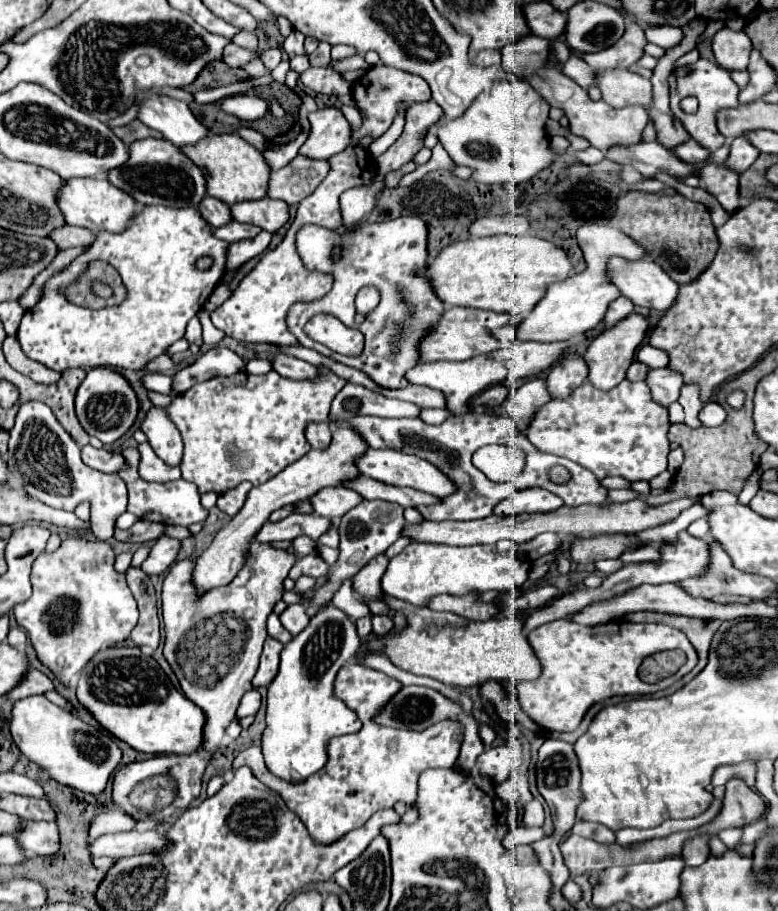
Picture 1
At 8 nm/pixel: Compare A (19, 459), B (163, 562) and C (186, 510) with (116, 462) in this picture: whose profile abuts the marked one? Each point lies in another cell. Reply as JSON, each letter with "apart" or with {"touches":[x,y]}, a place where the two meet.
{"A":{"touches":[94,468]},"B":"apart","C":{"touches":[126,459]}}

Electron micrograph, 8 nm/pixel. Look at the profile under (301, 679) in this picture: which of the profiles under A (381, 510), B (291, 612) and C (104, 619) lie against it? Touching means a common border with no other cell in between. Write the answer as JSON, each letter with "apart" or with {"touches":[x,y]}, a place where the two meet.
{"A":{"touches":[321,609]},"B":{"touches":[303,629]},"C":"apart"}

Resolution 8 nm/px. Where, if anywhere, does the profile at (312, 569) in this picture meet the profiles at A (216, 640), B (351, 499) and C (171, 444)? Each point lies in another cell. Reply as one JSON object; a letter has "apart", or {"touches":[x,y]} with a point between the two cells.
{"A":{"touches":[292,566]},"B":"apart","C":"apart"}

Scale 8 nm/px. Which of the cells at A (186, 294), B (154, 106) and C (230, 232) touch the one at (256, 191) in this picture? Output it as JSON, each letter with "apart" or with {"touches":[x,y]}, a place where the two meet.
{"A":"apart","B":{"touches":[197,143]},"C":"apart"}

